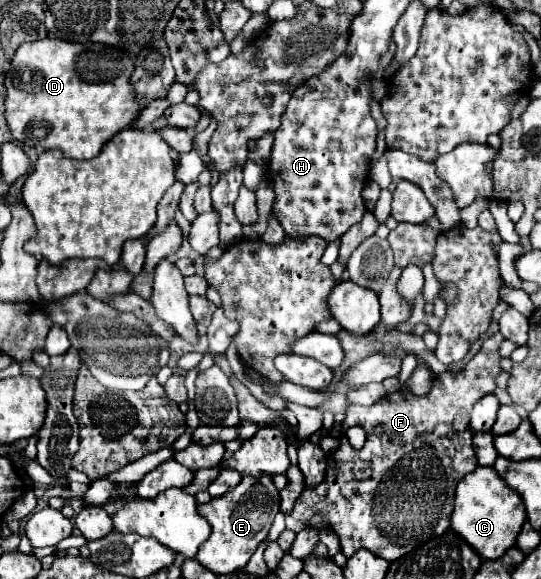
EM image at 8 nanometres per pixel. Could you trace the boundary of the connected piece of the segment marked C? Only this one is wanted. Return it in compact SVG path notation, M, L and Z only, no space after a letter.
M477 466L475 472L467 474L457 484L451 528L461 534L483 560L501 558L509 548L513 548L525 518L523 500L519 498L519 494L515 494L515 490L509 490L509 486L497 476L497 470L493 466Z

